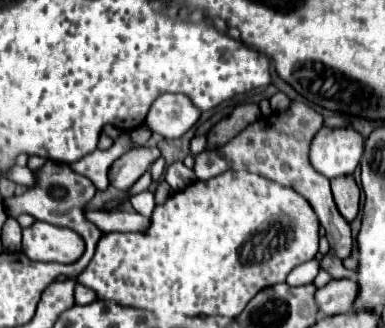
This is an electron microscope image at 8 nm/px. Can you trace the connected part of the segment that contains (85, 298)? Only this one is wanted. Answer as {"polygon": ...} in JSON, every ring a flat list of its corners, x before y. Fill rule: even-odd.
{"polygon":[[75,284,75,302,77,304,91,304,91,302,95,302,97,298,95,298,95,292,91,290,91,288,87,288,87,286,83,286,83,284]]}

